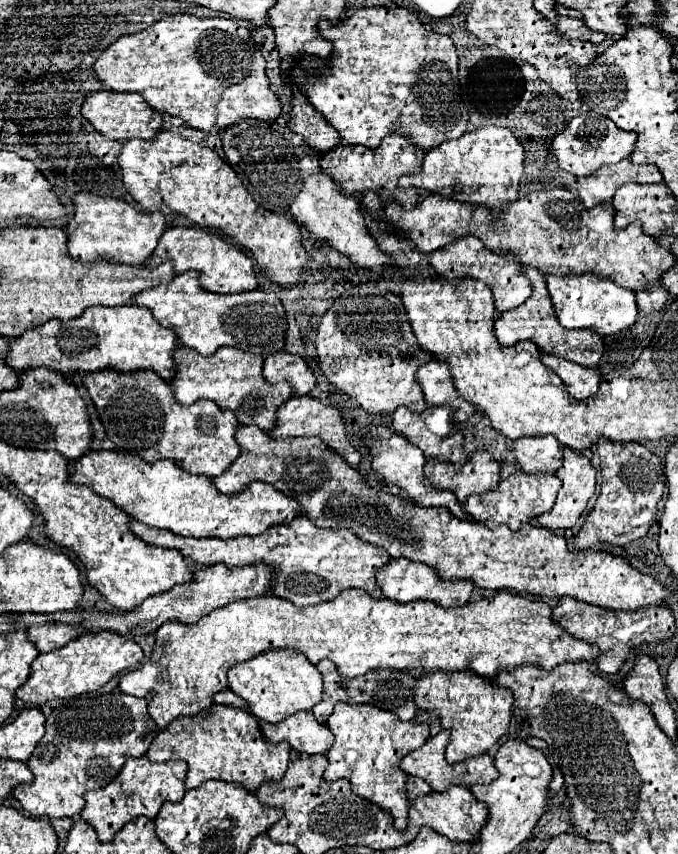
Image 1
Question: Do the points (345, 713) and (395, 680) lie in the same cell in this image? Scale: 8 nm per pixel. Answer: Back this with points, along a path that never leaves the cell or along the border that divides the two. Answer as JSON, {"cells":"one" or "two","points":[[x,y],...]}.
{"cells":"two","points":[[326,724],[328,717],[333,713],[334,707],[339,702],[351,704],[369,703],[386,711],[393,711],[402,721],[414,720]]}

